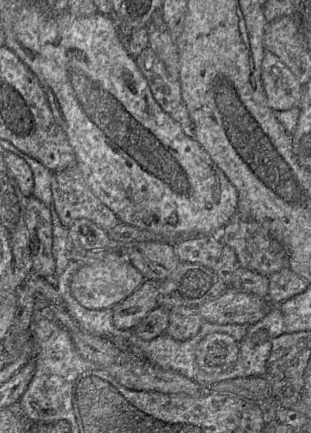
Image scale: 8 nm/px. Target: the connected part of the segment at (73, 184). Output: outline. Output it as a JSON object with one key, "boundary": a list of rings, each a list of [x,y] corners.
{"boundary":[[[77,165],[53,172],[51,189],[54,208],[65,228],[83,218],[105,231],[120,222],[115,213],[93,194]]]}

